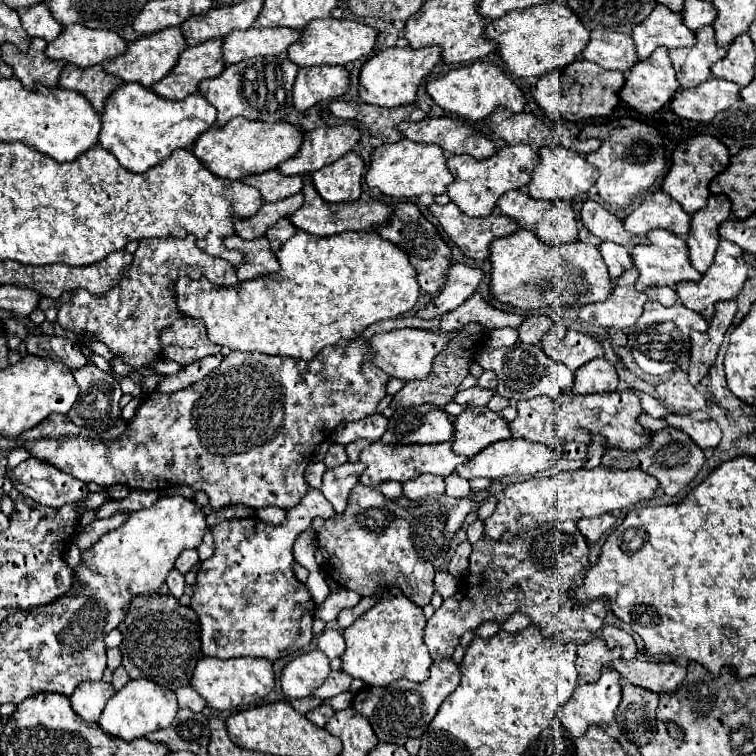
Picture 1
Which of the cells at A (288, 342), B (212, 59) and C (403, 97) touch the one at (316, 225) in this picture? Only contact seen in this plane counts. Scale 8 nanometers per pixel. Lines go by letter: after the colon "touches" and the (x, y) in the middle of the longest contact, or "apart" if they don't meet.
A: touches (335, 233)
B: apart
C: apart

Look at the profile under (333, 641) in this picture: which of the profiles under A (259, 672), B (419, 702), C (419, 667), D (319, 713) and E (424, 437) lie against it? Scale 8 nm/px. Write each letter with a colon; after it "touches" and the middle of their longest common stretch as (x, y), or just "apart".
A: apart
B: apart
C: touches (345, 644)
D: apart
E: apart

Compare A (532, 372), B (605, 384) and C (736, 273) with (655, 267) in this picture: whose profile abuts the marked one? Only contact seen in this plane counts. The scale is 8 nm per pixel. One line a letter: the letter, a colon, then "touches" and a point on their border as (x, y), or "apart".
A: apart
B: apart
C: touches (689, 280)

